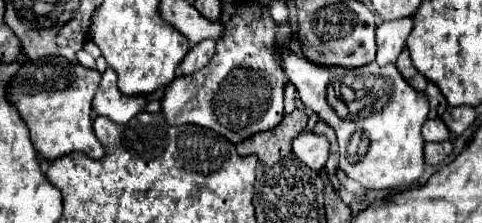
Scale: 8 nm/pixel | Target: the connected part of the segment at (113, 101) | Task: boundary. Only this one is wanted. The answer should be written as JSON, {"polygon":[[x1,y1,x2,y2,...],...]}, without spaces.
{"polygon":[[106,68,102,74,100,88,92,100,92,110,96,116,106,116,116,124,124,124,142,112,146,100,142,96,124,96,116,86,116,72]]}

